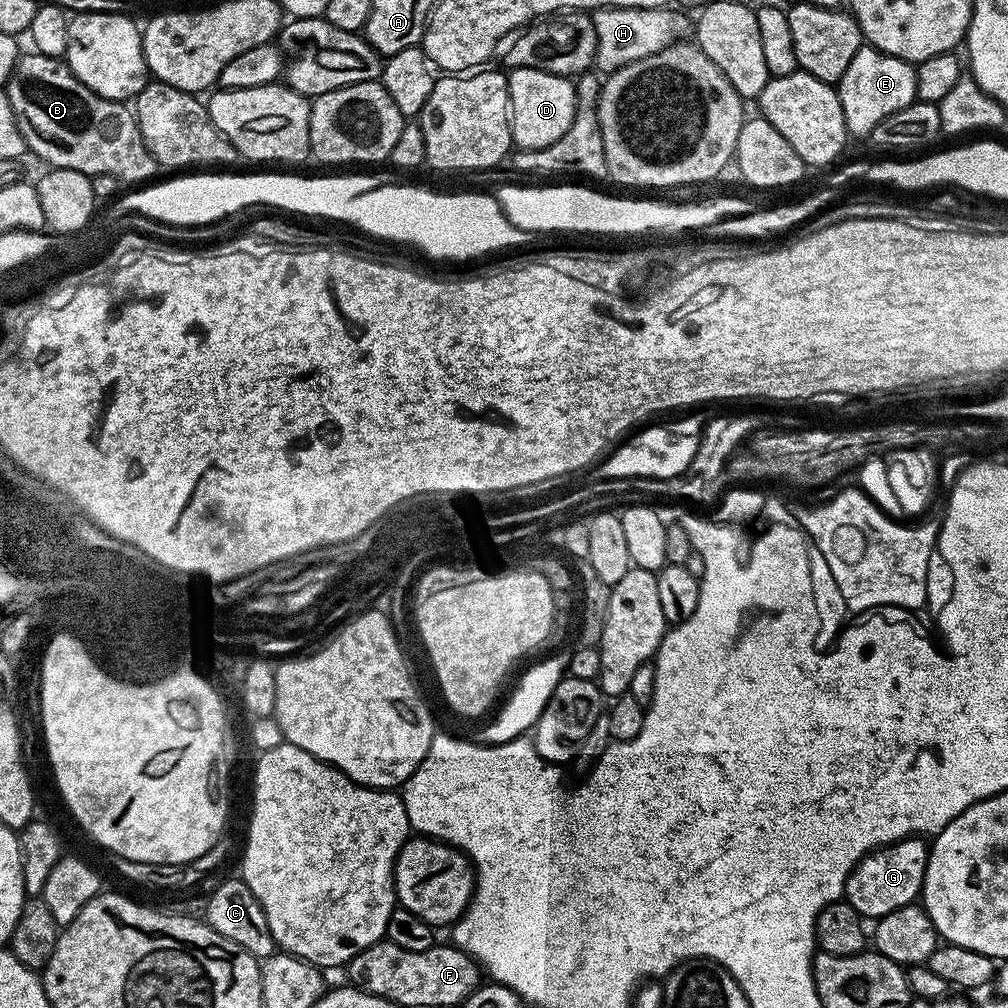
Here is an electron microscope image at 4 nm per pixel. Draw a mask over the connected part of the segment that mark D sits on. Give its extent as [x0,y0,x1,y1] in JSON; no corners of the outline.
[508,68,576,152]

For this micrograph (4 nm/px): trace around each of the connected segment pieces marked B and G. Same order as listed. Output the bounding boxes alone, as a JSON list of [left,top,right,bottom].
[[6,50,158,186],[844,838,929,918]]

